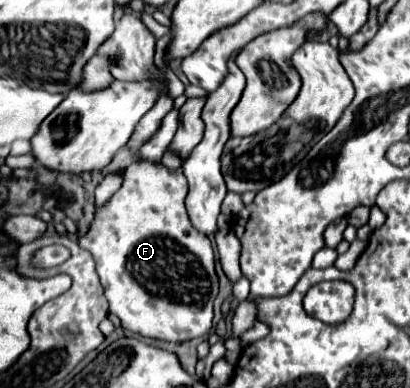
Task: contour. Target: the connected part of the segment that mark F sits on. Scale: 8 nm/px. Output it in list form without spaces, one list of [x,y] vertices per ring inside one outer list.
[[[133,163],[125,169],[125,181],[121,185],[121,189],[107,201],[105,207],[95,211],[95,219],[93,225],[89,229],[87,235],[79,237],[79,245],[83,249],[87,249],[95,263],[97,263],[97,273],[101,279],[101,285],[105,287],[105,297],[109,301],[109,311],[113,315],[117,315],[123,323],[123,327],[131,333],[137,333],[141,337],[151,337],[151,339],[159,339],[159,341],[173,341],[173,343],[183,343],[189,339],[195,339],[199,335],[207,335],[209,329],[213,327],[213,301],[219,293],[219,279],[215,273],[215,257],[213,257],[213,247],[209,245],[209,239],[205,235],[199,235],[193,225],[189,223],[187,211],[185,211],[185,195],[187,195],[187,181],[181,169],[167,169],[163,163]]]

